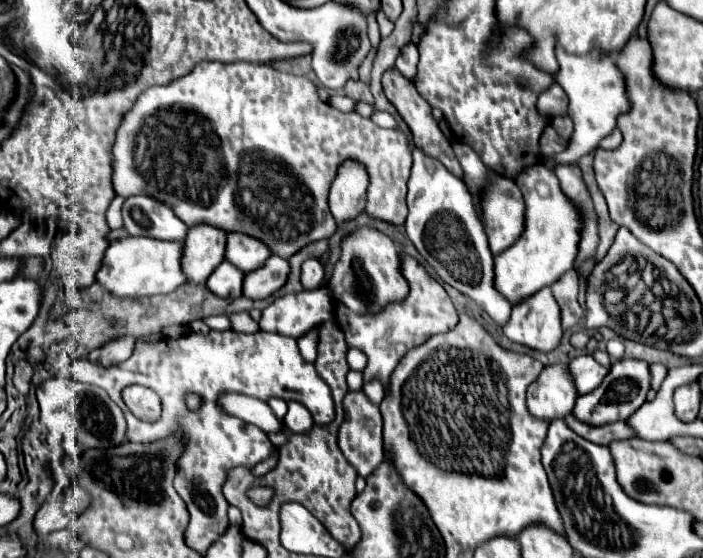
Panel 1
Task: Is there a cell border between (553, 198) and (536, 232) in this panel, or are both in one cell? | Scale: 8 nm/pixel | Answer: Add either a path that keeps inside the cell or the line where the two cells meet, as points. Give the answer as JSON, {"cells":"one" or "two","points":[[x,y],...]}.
{"cells":"one","points":[[540,212]]}

